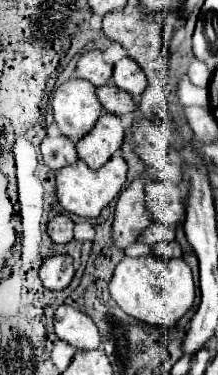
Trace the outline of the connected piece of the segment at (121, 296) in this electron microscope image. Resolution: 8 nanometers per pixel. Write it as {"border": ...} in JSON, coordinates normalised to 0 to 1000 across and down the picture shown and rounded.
{"border":[[[711,680],[564,685],[500,749],[500,781],[592,845],[748,877],[794,877],[894,803],[894,765],[867,707],[839,691],[748,696]]]}

